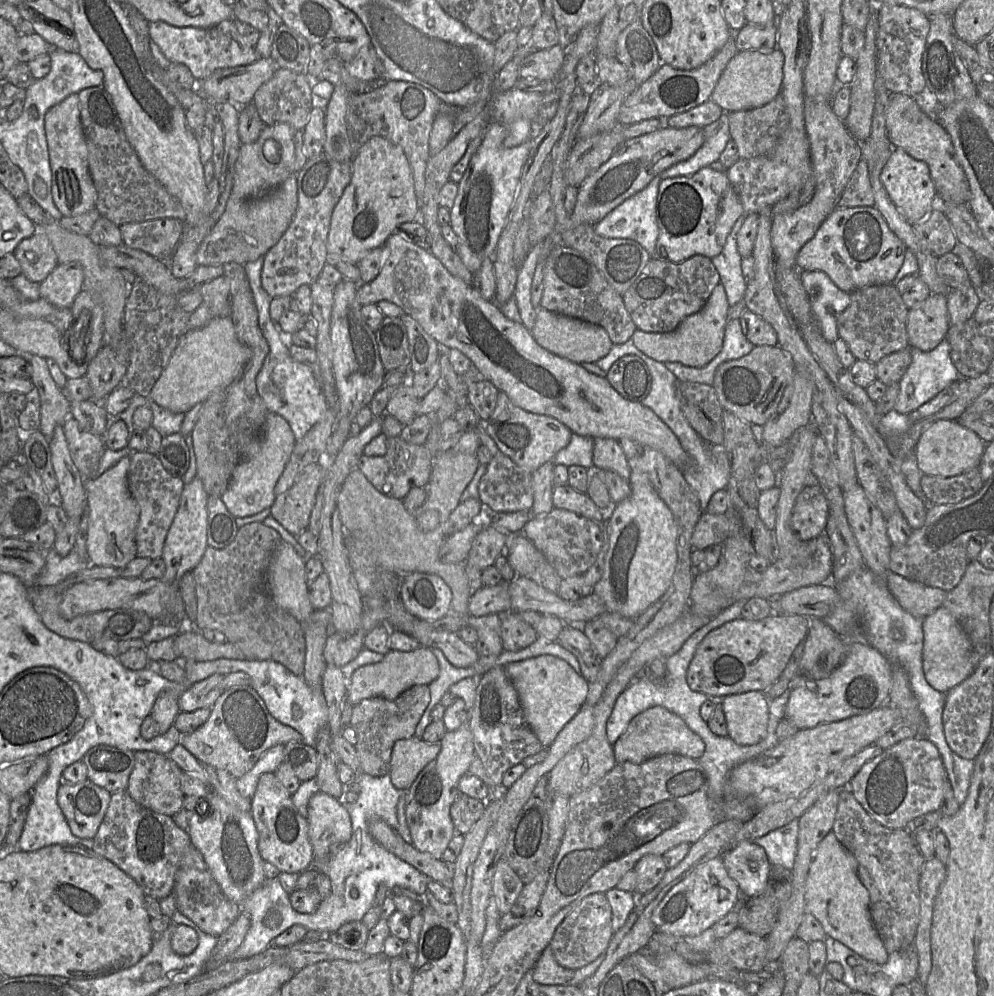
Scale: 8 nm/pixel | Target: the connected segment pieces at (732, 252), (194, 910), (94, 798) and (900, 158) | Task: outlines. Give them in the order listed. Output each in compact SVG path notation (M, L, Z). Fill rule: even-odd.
M744 214L736 220L721 253L711 258L719 273L720 284L725 289L730 307L742 301L748 281L742 273L742 256L737 248L737 234L745 220L745 216Z
M189 845L180 861L173 890L177 911L189 918L206 934L218 937L223 934L242 913L240 904L230 901L208 869L202 854Z
M90 780L62 783L57 802L71 832L80 838L93 838L103 820L112 793Z
M892 149L891 155L881 171L880 178L890 200L911 225L923 220L937 207L937 191L931 179L928 165L914 159L902 149Z

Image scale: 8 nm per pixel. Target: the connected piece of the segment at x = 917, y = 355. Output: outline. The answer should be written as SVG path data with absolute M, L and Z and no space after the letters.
M943 340L935 349L923 352L911 348L911 363L898 383L899 395L893 410L901 414L909 414L934 398L942 390L962 378L952 363L948 341Z

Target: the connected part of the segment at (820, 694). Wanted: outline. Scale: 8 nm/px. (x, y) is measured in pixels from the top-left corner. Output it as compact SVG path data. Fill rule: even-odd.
M854 640L846 645L846 653L843 660L828 677L812 680L791 691L784 709L784 717L800 730L865 714L888 702L891 687L892 664L877 649L864 641Z

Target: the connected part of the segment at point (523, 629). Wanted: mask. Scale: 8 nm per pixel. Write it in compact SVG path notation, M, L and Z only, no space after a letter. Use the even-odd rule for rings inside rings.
M509 611L501 616L501 639L504 650L519 651L531 645L538 637L533 626L526 623L518 612Z

